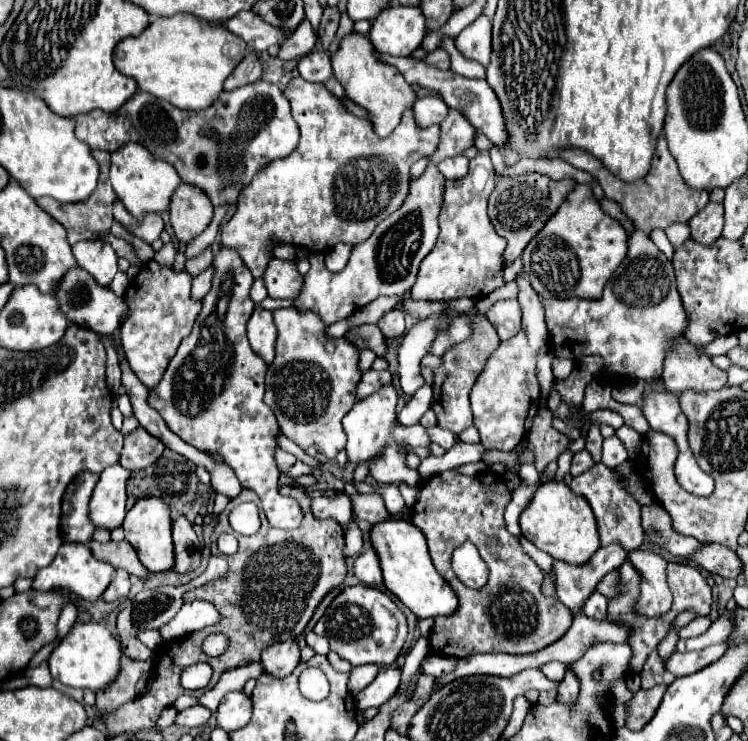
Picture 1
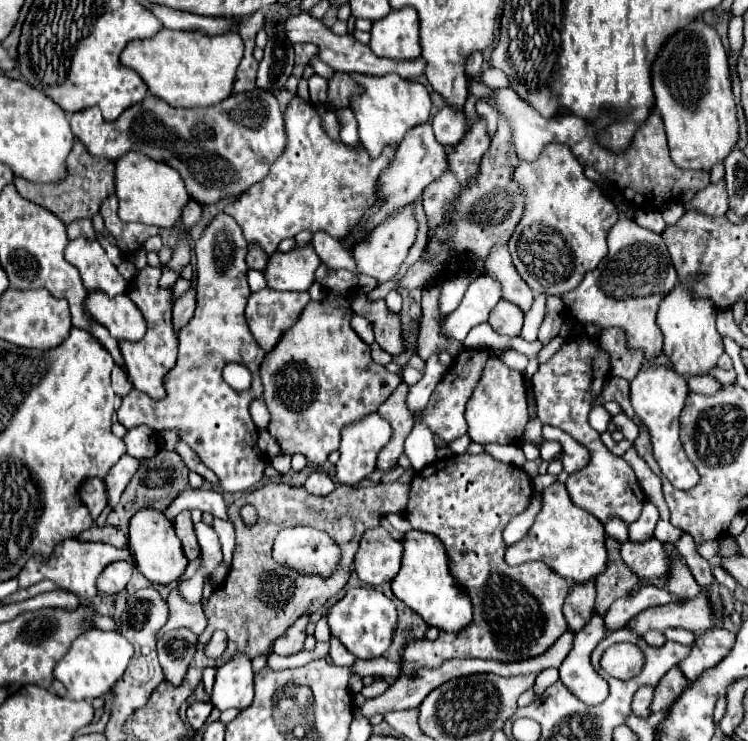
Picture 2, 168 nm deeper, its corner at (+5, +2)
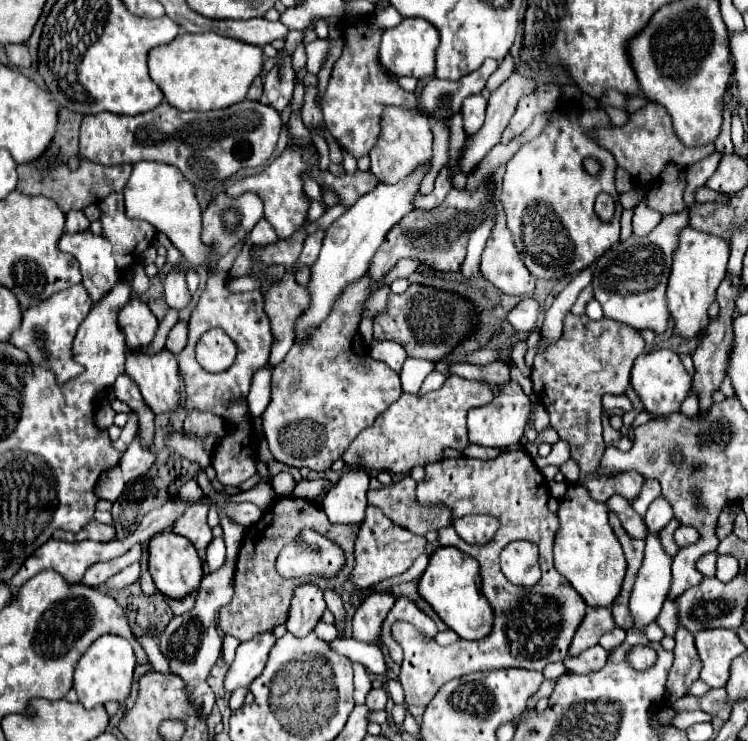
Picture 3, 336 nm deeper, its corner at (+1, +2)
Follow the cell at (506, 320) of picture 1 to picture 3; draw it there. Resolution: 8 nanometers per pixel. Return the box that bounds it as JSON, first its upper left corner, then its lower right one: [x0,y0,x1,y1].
[507,299,541,331]

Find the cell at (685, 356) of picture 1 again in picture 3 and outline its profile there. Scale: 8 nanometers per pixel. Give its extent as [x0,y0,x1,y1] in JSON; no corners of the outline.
[667,227,729,339]

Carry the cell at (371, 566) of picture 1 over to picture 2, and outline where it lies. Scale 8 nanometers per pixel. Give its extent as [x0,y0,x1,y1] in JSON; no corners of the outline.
[355,527,403,585]

